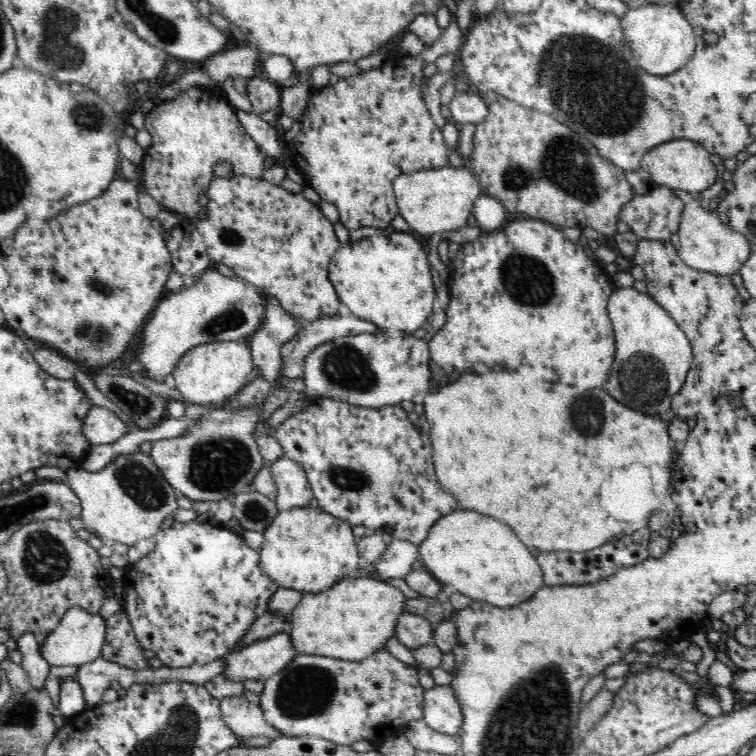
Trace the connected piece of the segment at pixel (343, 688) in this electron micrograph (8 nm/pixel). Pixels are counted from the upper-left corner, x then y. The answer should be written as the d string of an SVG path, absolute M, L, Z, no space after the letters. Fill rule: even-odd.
M392 649L374 651L359 661L331 659L325 656L297 654L282 671L265 680L261 700L264 719L282 732L282 736L311 736L351 746L358 740L370 741L381 730L404 730L410 720L420 720L424 706L424 687L418 683L418 668L402 663Z

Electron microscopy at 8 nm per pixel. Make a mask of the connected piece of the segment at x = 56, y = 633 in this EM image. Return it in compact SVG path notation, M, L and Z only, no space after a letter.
M77 607L69 609L61 624L44 639L39 652L52 666L80 666L100 657L105 638L105 620Z

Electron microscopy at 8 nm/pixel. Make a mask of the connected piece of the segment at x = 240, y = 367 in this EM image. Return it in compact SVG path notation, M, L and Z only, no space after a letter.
M210 342L194 346L178 360L172 376L184 400L199 405L223 405L246 386L246 377L254 370L250 347L240 342Z

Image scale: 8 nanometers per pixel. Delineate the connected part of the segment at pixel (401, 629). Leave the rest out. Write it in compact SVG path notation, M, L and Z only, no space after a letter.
M403 613L396 623L395 636L408 650L428 645L432 643L433 624L426 618Z

